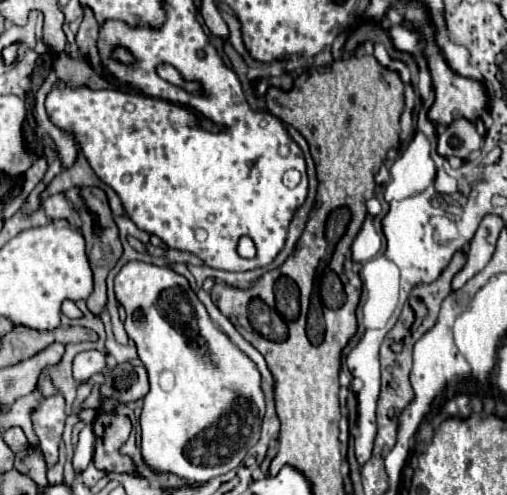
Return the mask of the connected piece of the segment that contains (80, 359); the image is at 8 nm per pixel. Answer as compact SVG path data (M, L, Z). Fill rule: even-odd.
M81 351L73 359L73 377L77 381L87 381L91 375L101 373L105 369L105 353L101 351Z

